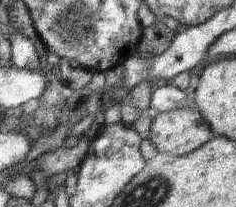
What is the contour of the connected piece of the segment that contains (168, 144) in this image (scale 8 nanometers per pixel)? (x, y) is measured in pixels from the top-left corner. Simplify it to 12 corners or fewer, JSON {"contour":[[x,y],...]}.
{"contour":[[197,109],[157,113],[150,140],[183,156],[216,134]]}

